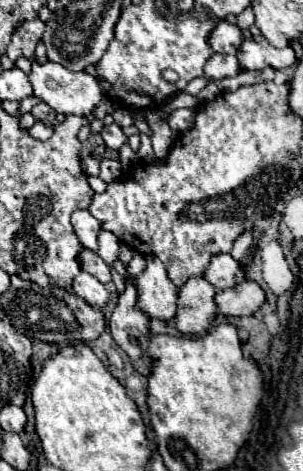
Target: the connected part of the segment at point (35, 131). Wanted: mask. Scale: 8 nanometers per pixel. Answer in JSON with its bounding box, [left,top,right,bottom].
[28,121,54,141]

